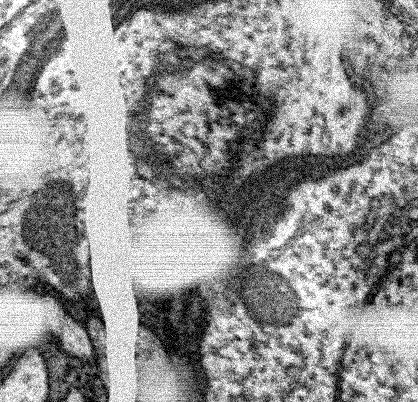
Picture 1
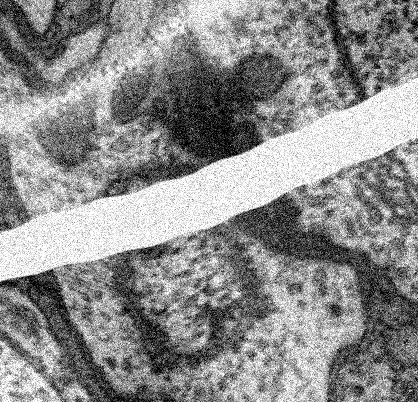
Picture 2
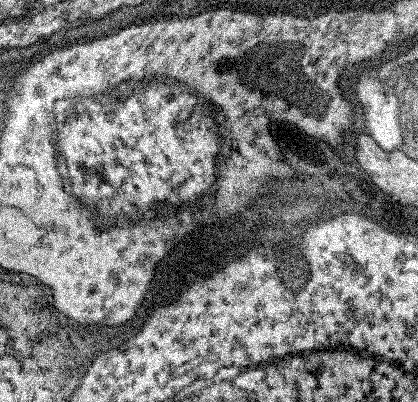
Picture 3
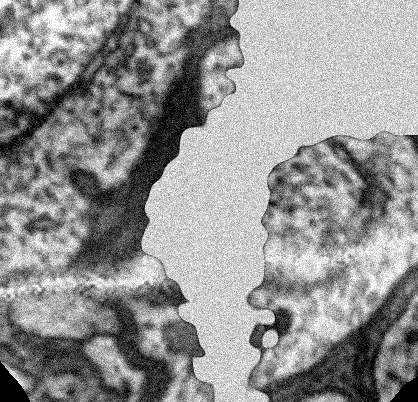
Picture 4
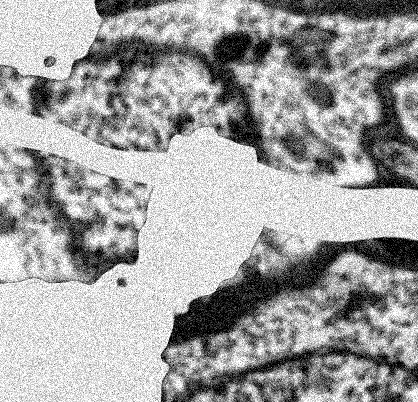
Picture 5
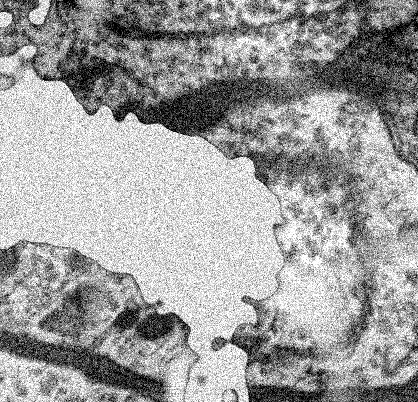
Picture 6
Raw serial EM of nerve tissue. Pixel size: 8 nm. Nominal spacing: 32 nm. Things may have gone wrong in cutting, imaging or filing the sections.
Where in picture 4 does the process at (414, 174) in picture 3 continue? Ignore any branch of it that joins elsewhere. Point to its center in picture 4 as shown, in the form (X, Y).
(62, 315)

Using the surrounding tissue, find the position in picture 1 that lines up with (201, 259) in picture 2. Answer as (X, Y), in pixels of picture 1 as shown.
(210, 154)

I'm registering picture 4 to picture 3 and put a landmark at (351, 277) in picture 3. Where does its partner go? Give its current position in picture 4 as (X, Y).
(35, 212)

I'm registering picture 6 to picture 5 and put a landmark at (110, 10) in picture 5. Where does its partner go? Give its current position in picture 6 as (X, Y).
(265, 390)

